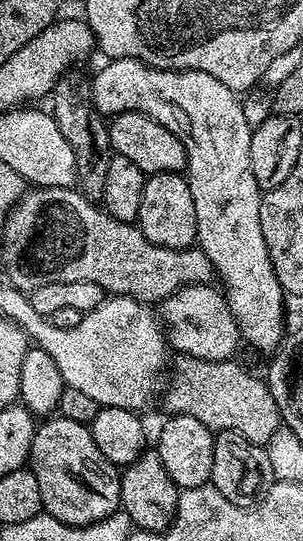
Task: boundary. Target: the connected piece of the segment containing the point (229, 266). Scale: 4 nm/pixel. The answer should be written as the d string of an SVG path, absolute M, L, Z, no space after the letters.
M115 58L104 64L106 66L91 78L94 108L102 116L122 114L128 110L150 114L173 131L185 145L191 200L195 200L196 245L207 256L207 260L211 260L219 282L221 278L225 302L233 323L237 325L238 335L244 341L246 338L257 350L276 351L287 333L287 295L275 276L275 268L267 252L267 240L263 240L263 228L259 228L259 204L263 192L257 186L255 172L251 172L251 136L254 127L249 126L244 116L242 99L231 88L227 88L227 84L219 84L215 76L207 76L198 70L156 70L154 66L144 66L133 58Z

